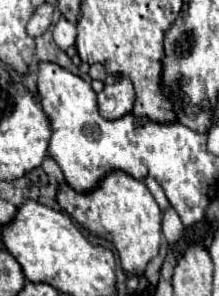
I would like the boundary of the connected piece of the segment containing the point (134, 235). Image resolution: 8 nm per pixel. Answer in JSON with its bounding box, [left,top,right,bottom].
[57,171,163,275]

